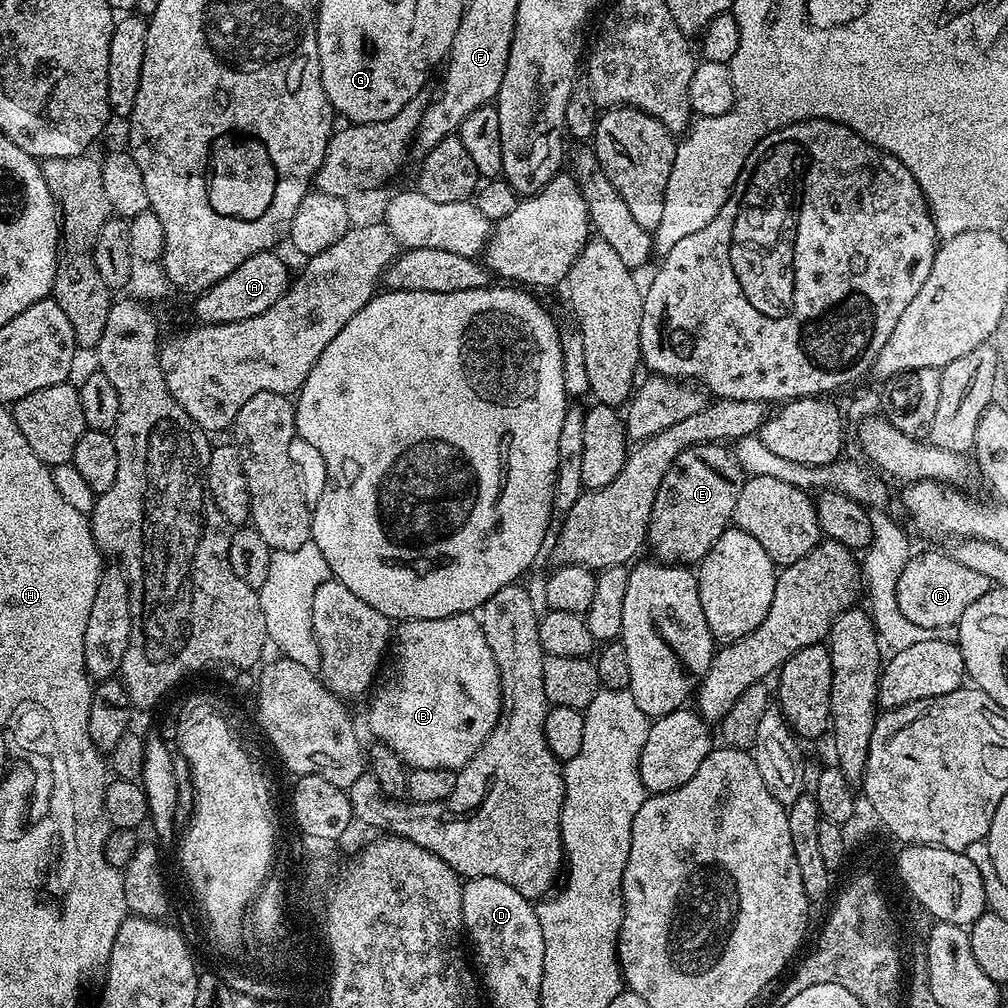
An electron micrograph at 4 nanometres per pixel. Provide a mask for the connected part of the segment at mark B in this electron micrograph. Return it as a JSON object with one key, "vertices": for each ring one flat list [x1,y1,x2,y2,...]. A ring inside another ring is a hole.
{"vertices":[[463,612,441,620,397,623,387,668,383,673,384,681,382,676,375,685,376,697,368,704,369,730,398,759,405,760,409,769,459,770,470,763,500,721,500,668,494,662,494,654,490,654,490,645,486,642,486,634,482,634,479,619,471,612]]}

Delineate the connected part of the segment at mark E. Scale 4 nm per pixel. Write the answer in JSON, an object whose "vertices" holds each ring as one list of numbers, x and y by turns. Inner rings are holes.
{"vertices":[[715,443,696,444,678,454,678,458,666,470,666,478,662,478,662,486,658,486,658,498,654,498,654,510,648,523,647,547,657,561,681,566,696,566,718,542,718,538,732,524,734,502,738,502,740,487,745,482,745,475,736,462,736,457,724,446]]}

